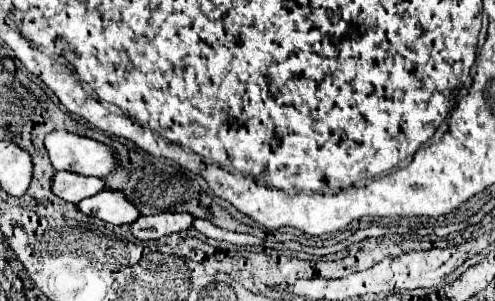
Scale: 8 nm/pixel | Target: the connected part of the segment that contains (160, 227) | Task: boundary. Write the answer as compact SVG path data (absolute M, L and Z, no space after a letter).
M158 213L158 215L142 215L134 225L130 225L132 235L142 241L150 239L160 239L170 233L180 233L192 227L194 217L188 213Z

